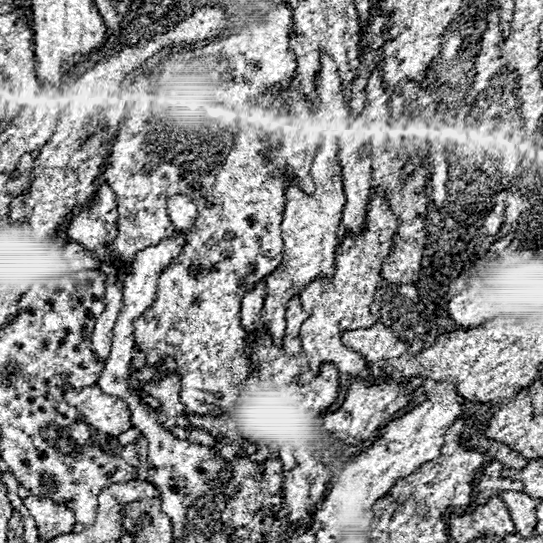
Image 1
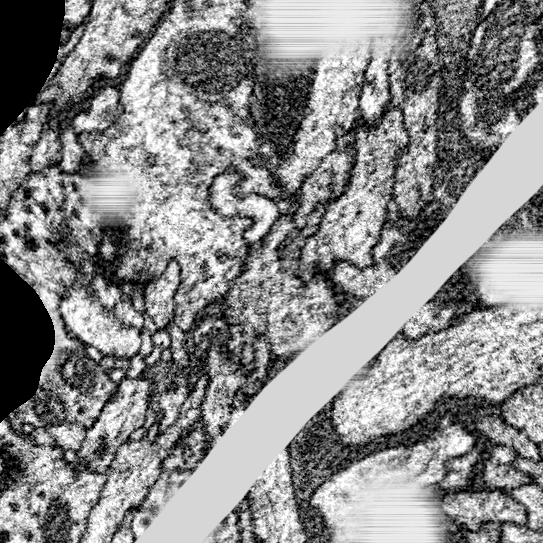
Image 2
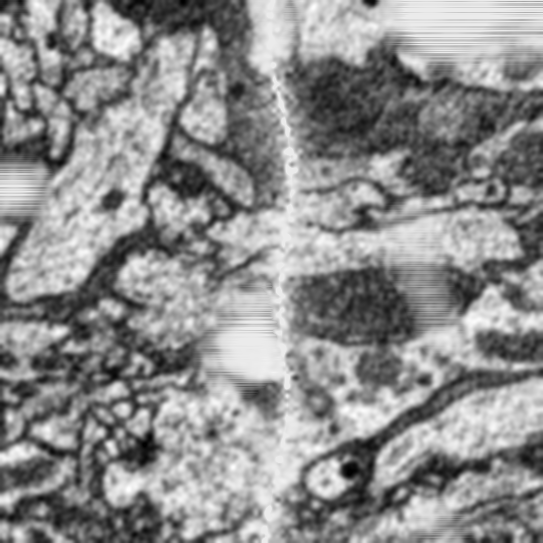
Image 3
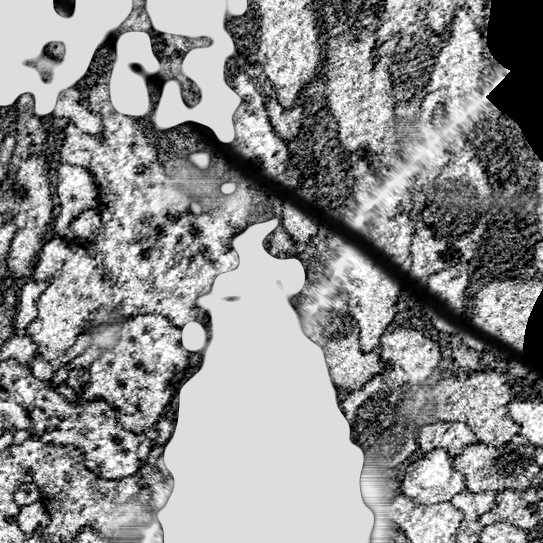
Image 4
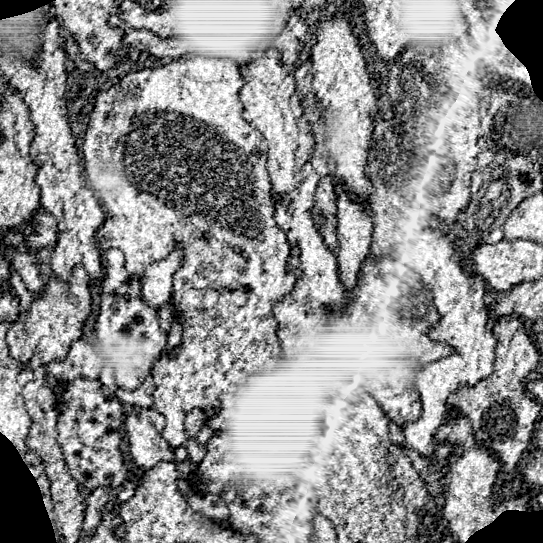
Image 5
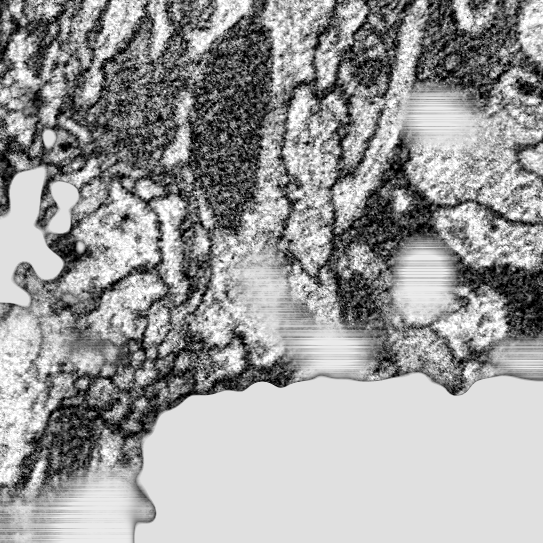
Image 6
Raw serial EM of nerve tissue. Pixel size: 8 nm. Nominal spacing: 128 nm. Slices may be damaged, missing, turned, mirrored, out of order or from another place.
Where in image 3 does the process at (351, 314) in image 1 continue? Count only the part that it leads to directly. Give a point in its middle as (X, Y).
(246, 233)

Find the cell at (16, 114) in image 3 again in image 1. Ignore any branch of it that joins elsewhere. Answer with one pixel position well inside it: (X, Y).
(490, 483)

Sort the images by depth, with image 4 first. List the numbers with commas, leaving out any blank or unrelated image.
4, 5, 1, 2, 3, 6

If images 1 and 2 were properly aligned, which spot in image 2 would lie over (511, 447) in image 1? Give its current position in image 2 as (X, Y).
(539, 440)

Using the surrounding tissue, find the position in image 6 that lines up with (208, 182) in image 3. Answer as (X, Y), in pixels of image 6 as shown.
(363, 300)

